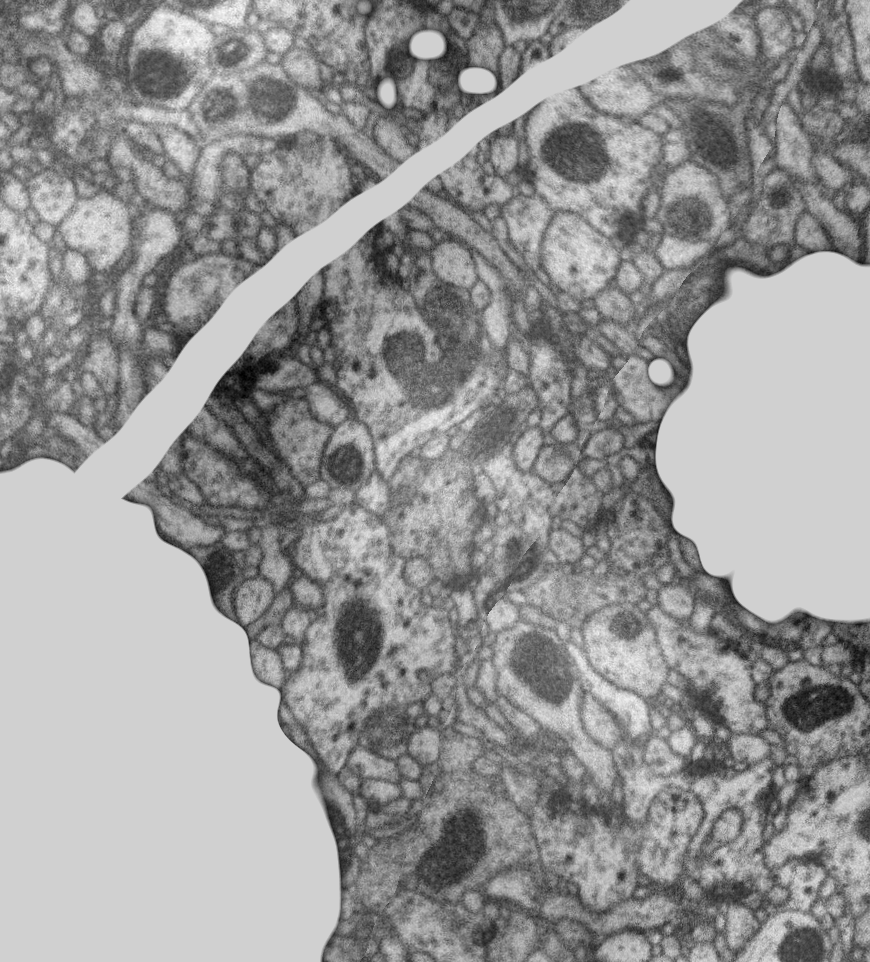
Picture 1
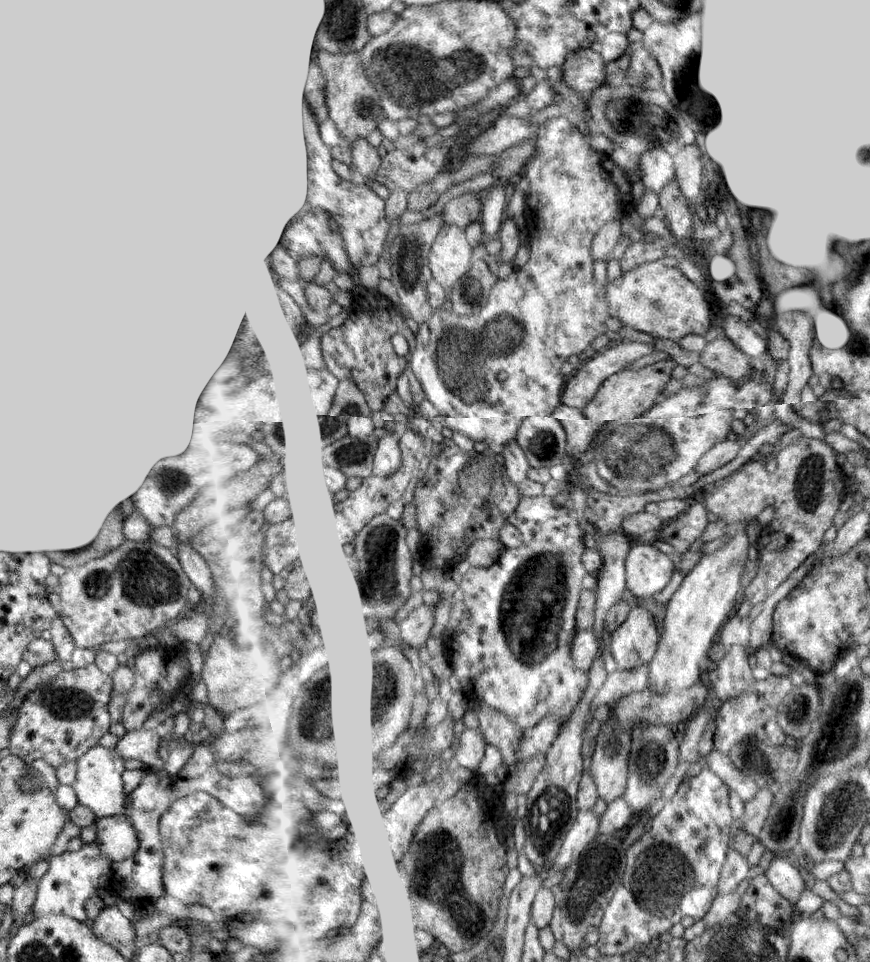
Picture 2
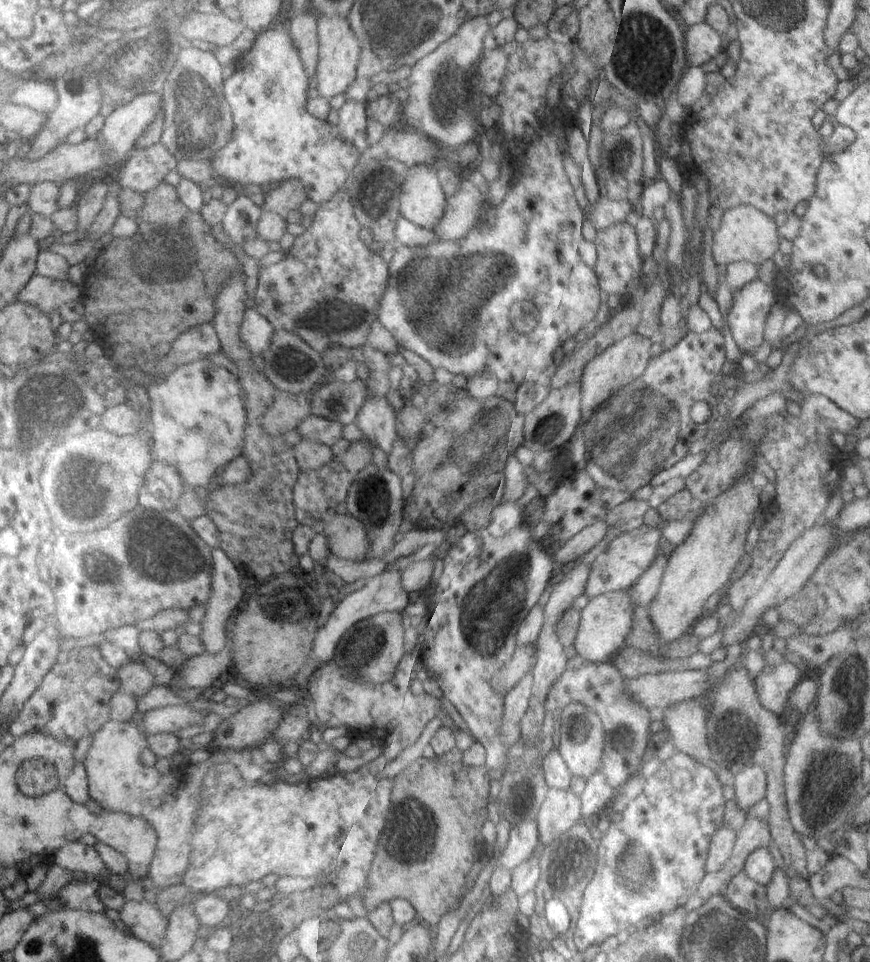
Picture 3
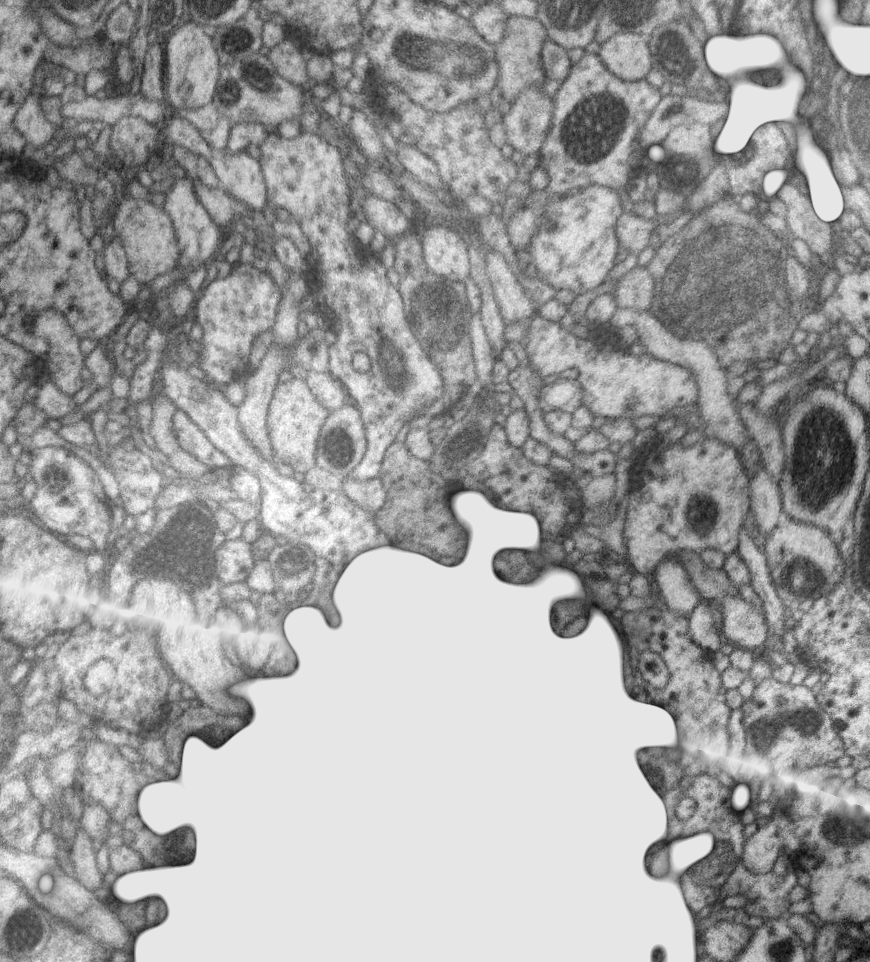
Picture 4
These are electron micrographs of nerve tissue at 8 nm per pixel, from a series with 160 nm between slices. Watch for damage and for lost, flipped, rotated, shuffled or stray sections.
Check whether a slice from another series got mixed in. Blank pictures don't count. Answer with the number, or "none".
none

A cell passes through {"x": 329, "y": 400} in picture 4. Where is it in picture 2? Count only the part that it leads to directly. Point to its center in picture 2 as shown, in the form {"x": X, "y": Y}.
{"x": 582, "y": 386}

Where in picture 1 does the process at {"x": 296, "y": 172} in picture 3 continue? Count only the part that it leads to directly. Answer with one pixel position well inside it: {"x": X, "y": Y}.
{"x": 586, "y": 157}

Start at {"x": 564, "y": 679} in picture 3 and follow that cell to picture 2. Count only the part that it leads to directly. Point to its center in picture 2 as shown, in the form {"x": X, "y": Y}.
{"x": 652, "y": 758}

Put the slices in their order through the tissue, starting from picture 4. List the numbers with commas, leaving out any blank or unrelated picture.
4, 1, 2, 3

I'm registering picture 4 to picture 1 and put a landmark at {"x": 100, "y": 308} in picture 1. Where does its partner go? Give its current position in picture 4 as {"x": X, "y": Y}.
{"x": 149, "y": 319}

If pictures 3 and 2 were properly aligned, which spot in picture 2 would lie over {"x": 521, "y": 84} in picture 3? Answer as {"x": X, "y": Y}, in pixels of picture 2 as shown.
{"x": 556, "y": 143}

